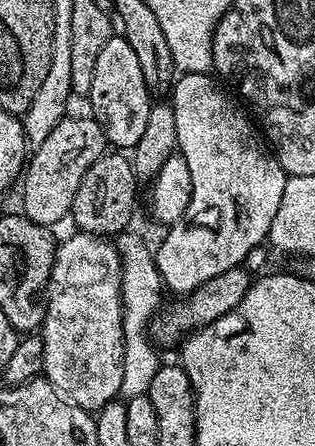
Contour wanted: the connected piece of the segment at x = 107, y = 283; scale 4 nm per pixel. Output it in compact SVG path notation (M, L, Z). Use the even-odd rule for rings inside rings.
M72 231L68 240L60 239L55 249L55 261L51 271L51 281L47 284L47 295L43 310L43 326L41 337L43 339L43 370L42 375L59 391L60 396L66 396L71 403L86 412L92 414L106 406L110 400L116 399L121 390L121 370L123 369L123 295L121 294L121 274L123 273L123 262L119 259L119 249L110 239L102 236L94 236L88 232Z

